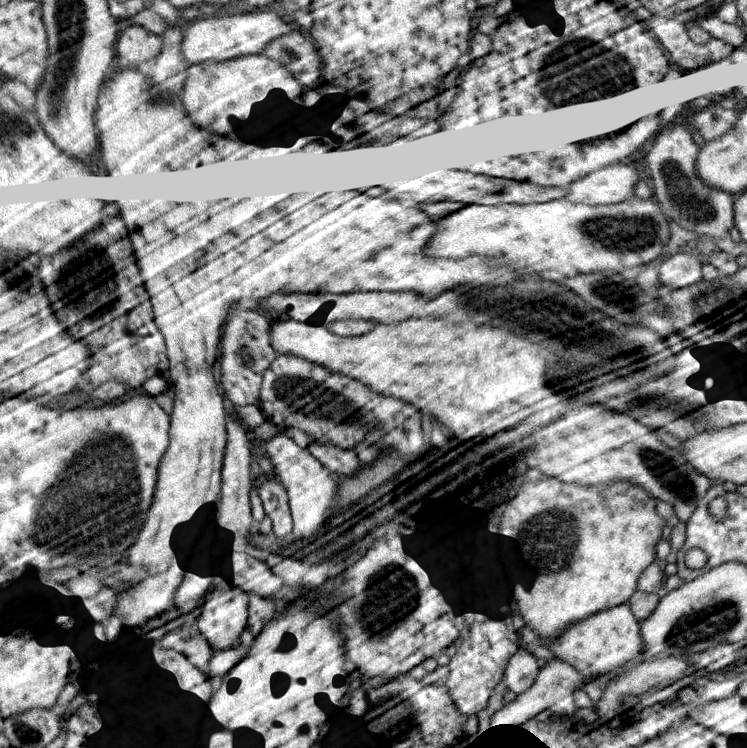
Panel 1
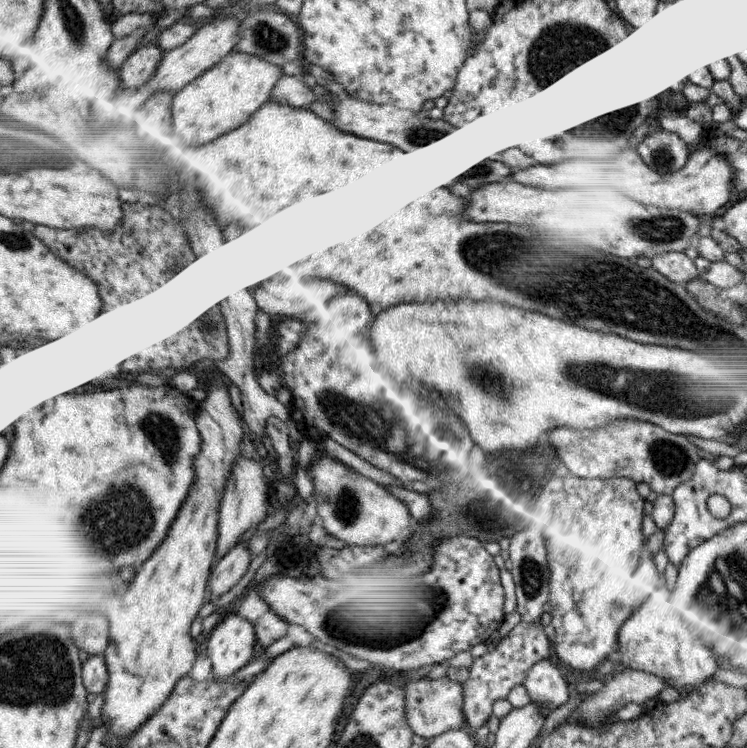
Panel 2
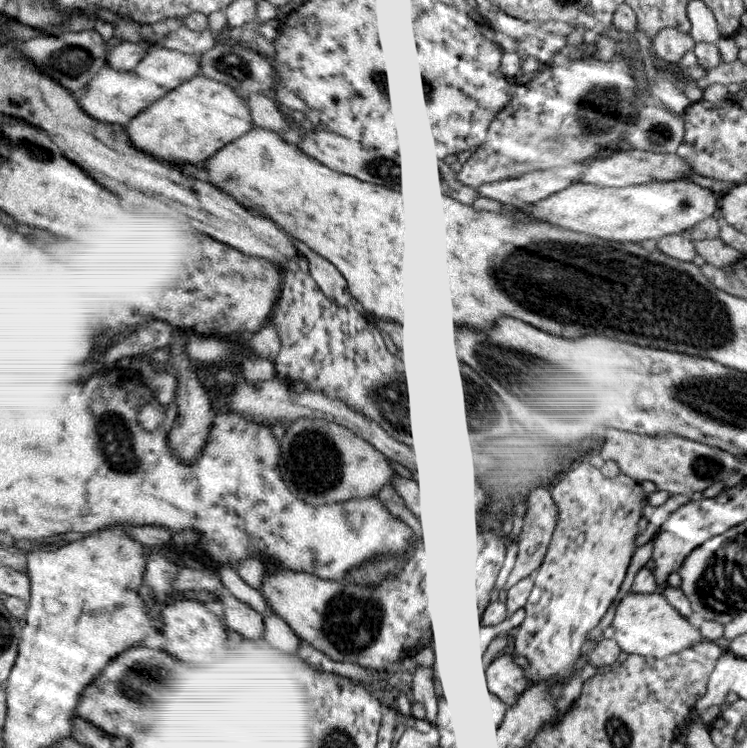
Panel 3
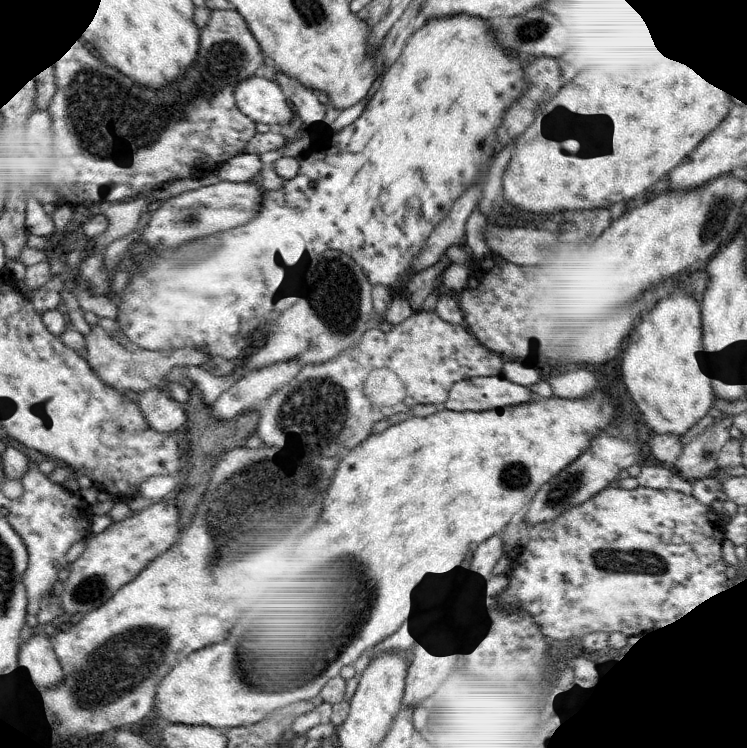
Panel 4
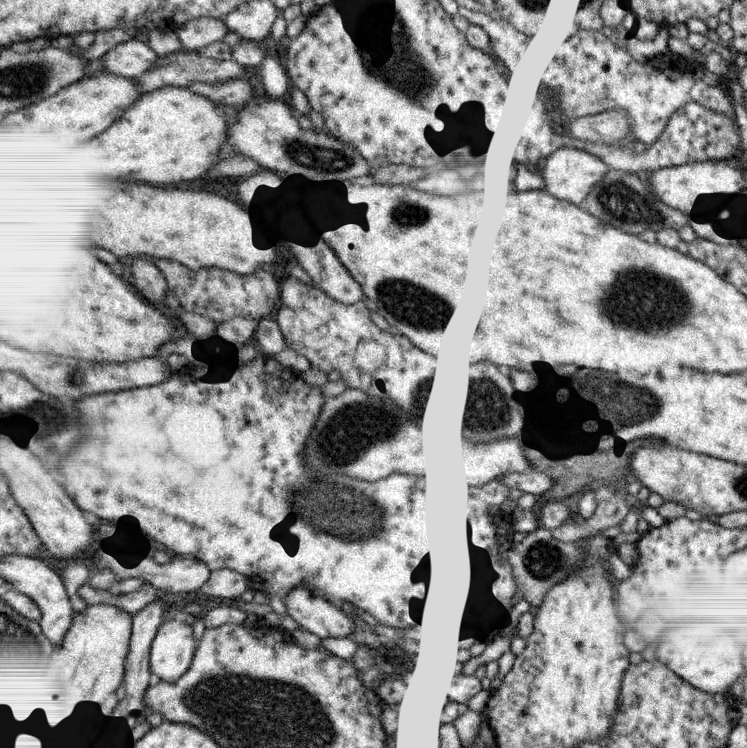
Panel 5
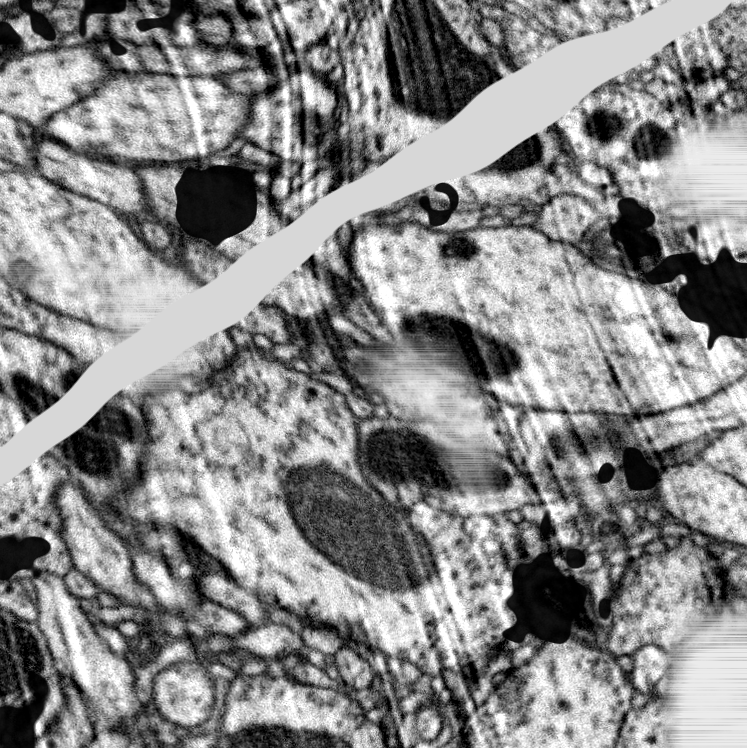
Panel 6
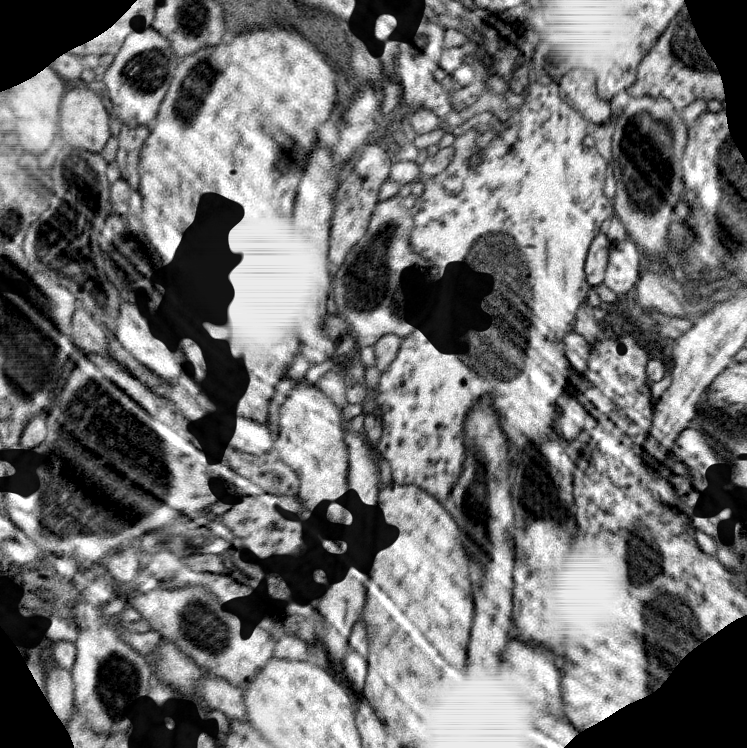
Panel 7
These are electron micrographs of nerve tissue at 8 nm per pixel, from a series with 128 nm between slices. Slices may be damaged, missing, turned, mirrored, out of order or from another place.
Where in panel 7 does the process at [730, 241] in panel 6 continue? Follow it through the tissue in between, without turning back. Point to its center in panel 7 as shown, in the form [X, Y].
[35, 96]

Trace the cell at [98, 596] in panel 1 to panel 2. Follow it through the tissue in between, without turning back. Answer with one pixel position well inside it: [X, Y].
[93, 633]

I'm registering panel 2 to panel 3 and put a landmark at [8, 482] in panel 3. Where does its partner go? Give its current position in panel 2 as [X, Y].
[87, 484]

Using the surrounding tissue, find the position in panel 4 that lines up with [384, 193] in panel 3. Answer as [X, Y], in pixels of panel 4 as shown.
[519, 501]

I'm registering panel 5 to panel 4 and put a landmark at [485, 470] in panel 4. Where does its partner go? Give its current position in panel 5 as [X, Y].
[392, 233]

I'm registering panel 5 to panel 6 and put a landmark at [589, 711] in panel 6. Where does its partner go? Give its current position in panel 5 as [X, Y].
[600, 687]

